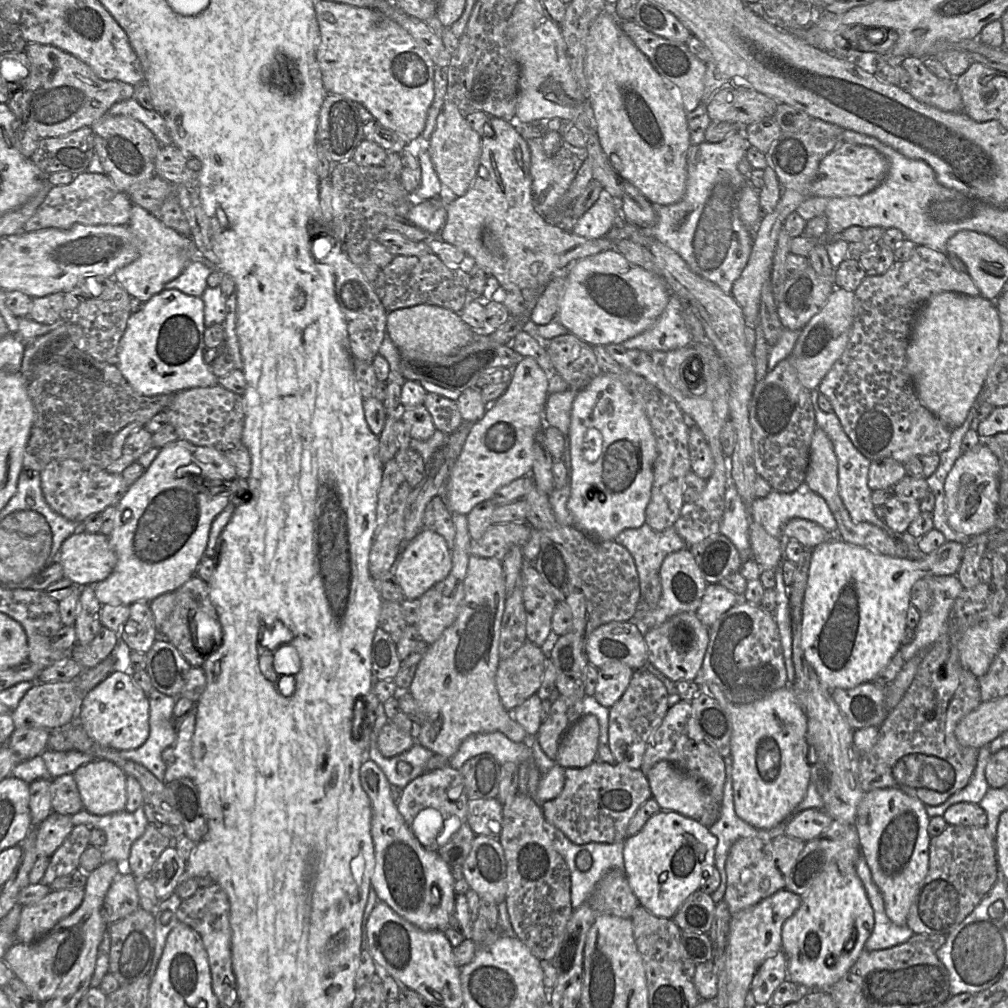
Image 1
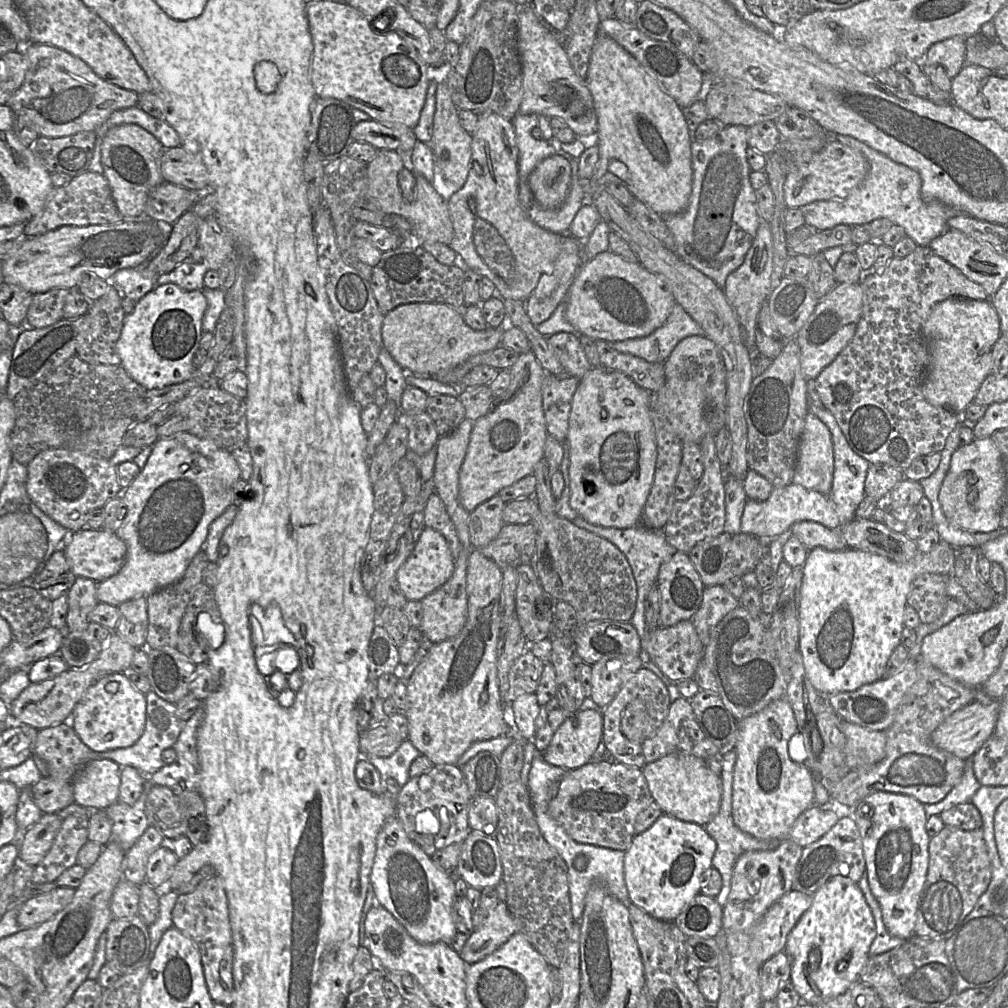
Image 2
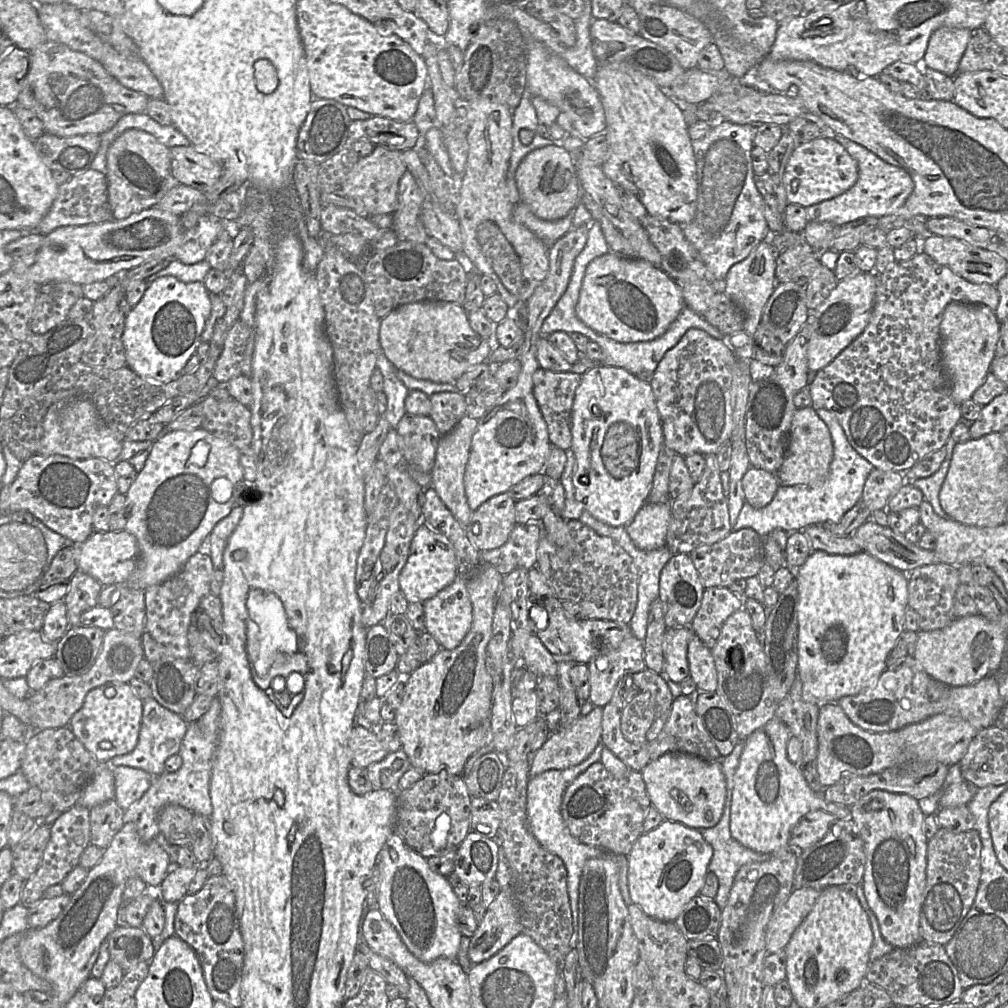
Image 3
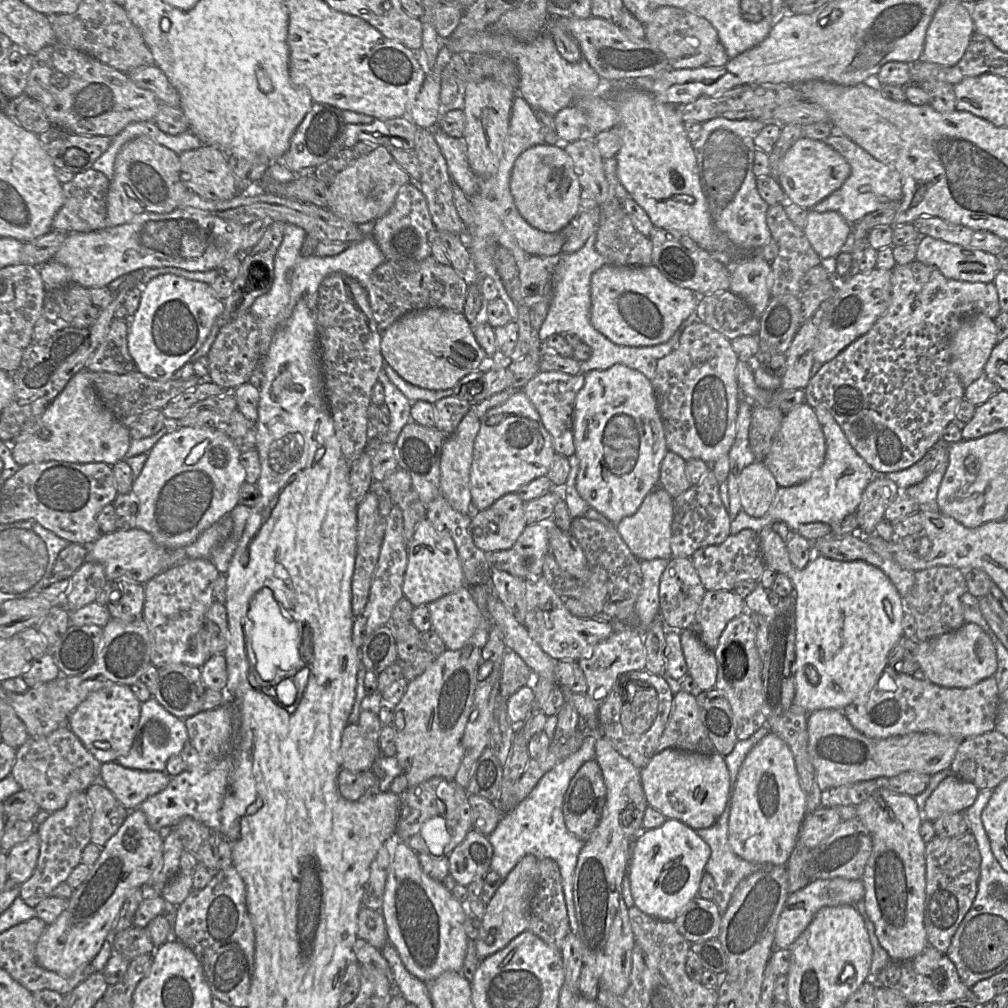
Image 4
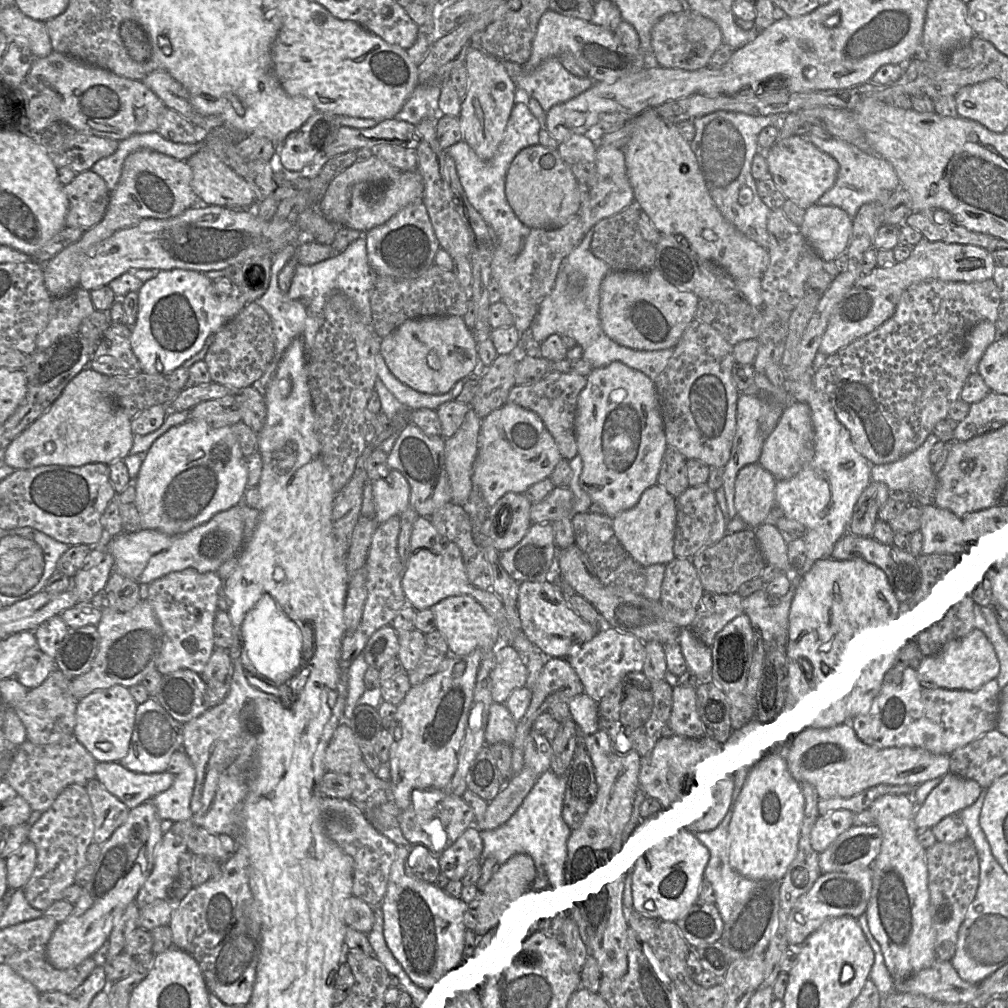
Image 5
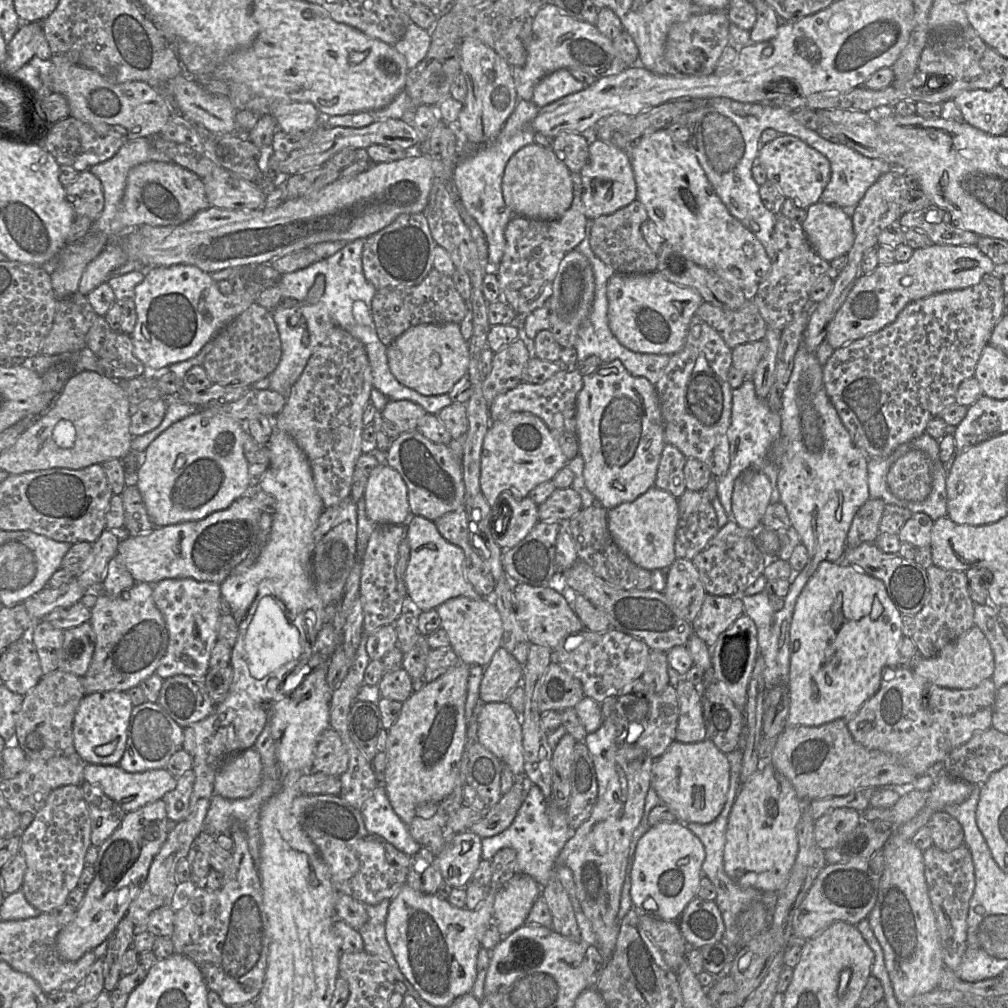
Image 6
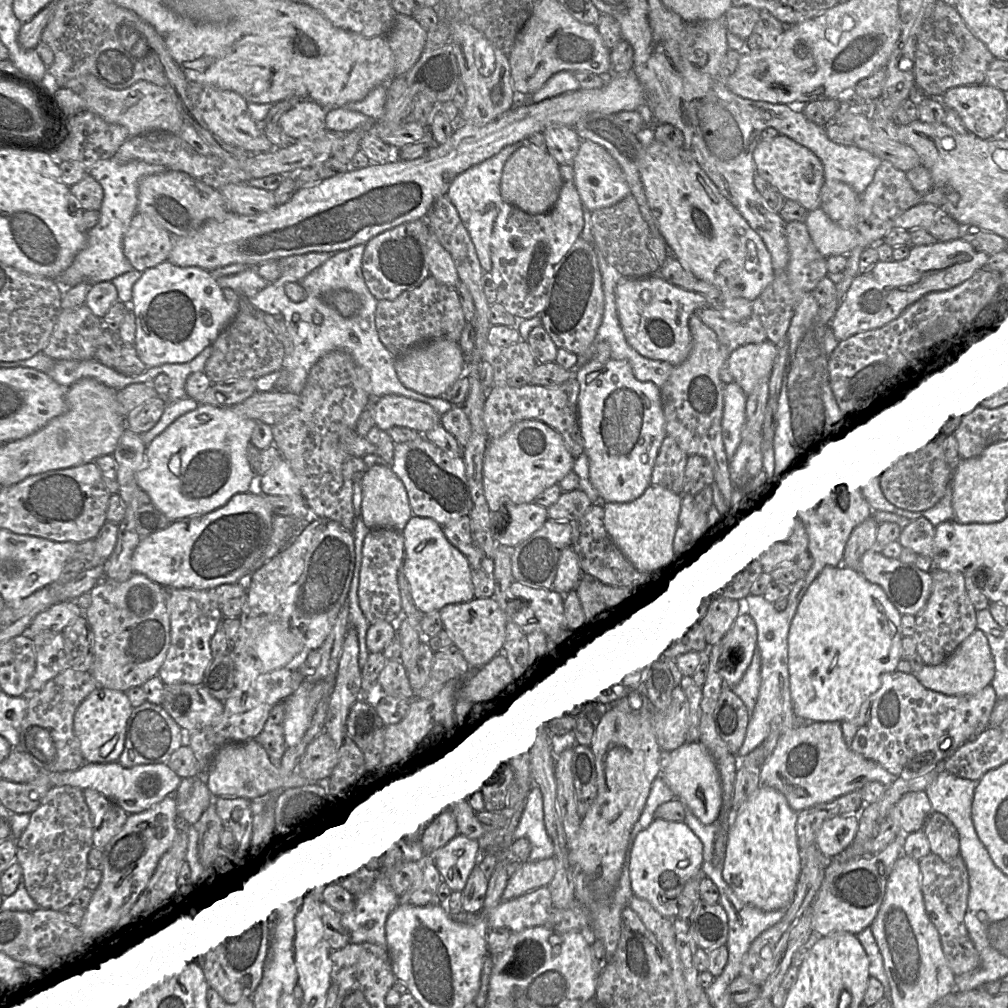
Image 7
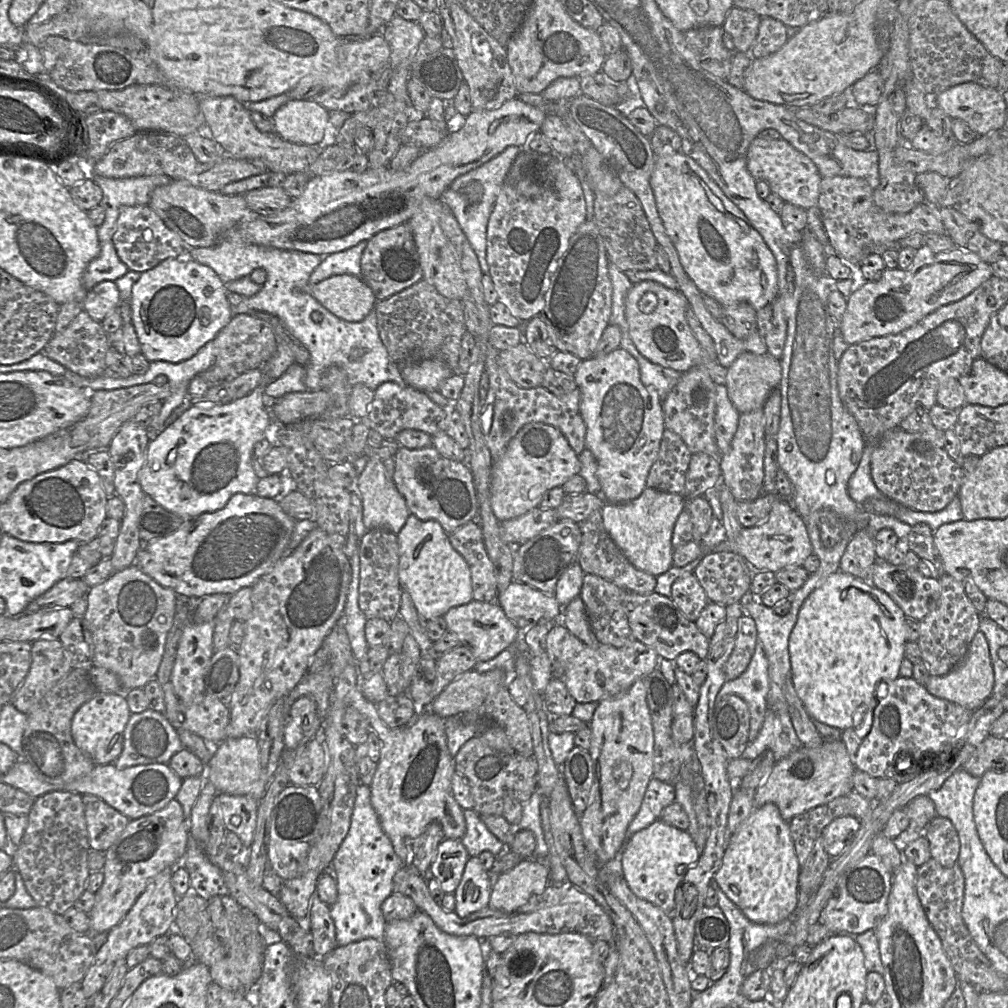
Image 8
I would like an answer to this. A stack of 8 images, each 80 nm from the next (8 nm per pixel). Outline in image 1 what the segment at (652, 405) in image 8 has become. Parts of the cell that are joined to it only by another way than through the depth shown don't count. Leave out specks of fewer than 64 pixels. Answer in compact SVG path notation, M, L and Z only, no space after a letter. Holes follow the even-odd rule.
M601 373L593 378L587 386L576 393L571 409L568 437L570 443L571 479L567 508L574 517L574 523L579 525L582 528L581 531L588 536L600 541L613 541L622 531L642 526L646 520L646 507L651 498L651 489L654 479L654 462L657 458L657 446L651 425L640 401L635 399L631 392L616 377Z

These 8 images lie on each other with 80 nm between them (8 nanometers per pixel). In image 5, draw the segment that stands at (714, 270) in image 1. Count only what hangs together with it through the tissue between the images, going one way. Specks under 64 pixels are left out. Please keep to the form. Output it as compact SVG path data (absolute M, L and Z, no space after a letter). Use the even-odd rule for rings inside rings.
M716 111L693 120L695 136L690 148L695 154L706 189L722 216L746 237L767 249L767 220L770 209L760 199L751 174L754 156L760 151L758 135L767 126L780 129L785 115L751 116Z

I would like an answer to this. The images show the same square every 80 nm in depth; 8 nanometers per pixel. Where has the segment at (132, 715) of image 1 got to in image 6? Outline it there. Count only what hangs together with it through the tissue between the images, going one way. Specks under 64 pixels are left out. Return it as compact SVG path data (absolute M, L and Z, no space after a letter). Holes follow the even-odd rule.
M101 691L82 698L74 715L72 730L74 748L85 763L118 765L125 751L133 707L130 696L124 691Z

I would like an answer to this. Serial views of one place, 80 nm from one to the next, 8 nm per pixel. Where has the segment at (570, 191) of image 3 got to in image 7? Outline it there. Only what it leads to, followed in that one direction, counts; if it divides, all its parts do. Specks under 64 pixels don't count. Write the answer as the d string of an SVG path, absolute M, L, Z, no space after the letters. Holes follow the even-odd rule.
M528 143L520 146L506 161L500 182L501 197L520 210L536 215L544 214L556 203L564 183L560 165L548 152L542 151Z

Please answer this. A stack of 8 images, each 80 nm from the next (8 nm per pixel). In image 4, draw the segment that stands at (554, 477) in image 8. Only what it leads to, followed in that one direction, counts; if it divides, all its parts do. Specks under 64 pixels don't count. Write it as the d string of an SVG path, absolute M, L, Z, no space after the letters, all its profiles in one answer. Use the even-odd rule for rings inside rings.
M522 390L513 392L501 405L491 408L480 420L480 429L474 441L470 471L471 505L482 511L507 493L516 493L535 478L547 474L556 452L552 437L543 426L540 416Z

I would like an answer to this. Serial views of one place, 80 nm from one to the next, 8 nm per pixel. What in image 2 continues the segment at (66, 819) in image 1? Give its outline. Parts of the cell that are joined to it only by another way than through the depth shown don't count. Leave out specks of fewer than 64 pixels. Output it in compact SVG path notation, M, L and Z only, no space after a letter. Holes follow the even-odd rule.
M56 813L42 814L41 818L27 829L18 848L18 858L31 866L40 864L50 850L62 821Z

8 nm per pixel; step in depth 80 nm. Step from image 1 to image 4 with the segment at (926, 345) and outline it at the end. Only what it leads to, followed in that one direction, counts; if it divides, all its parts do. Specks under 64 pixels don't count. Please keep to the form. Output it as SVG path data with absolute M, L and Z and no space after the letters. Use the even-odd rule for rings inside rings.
M978 313L963 317L950 337L951 363L964 389L984 373L997 340L995 320Z

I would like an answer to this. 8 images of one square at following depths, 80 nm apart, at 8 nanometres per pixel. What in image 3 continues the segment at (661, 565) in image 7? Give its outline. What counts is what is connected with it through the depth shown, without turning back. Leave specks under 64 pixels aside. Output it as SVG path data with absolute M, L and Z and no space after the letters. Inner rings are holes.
M646 502L625 528L637 548L652 551L666 546L669 522L670 502Z

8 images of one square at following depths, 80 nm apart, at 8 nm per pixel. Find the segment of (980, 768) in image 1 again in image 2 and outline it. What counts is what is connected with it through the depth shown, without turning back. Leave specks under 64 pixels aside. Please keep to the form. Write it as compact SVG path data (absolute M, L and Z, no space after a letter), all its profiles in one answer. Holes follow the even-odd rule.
M972 757L966 759L964 773L960 782L955 785L947 796L934 804L923 804L926 815L940 815L946 809L957 804L970 802L974 794L981 787L974 775Z

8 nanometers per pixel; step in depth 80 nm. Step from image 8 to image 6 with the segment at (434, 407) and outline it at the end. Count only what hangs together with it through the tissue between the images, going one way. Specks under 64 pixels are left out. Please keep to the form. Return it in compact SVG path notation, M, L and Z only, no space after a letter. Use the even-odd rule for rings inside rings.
M388 400L380 417L392 422L400 433L416 430L426 411L409 400Z

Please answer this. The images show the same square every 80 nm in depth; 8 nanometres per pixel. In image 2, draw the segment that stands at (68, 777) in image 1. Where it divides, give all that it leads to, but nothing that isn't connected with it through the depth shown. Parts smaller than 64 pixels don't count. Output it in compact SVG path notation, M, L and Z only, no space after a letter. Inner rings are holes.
M41 778L31 790L34 802L43 814L58 812L74 803L72 782Z

